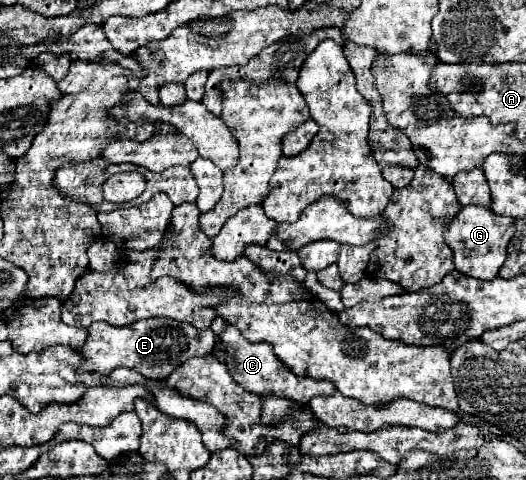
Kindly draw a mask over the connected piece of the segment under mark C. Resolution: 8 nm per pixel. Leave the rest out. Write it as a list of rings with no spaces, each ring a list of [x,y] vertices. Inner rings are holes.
[[[229,326],[221,336],[217,336],[215,342],[215,350],[213,356],[219,362],[225,362],[231,376],[235,378],[235,382],[239,386],[243,386],[247,392],[253,394],[275,394],[281,398],[293,398],[299,404],[309,404],[309,400],[313,396],[327,396],[331,392],[335,392],[335,384],[333,382],[319,382],[315,378],[303,378],[303,376],[295,376],[291,374],[291,370],[287,370],[287,366],[283,366],[283,362],[279,362],[279,358],[275,358],[275,354],[271,354],[271,346],[267,346],[267,342],[247,342],[247,338],[243,338],[243,334],[235,328]]]

